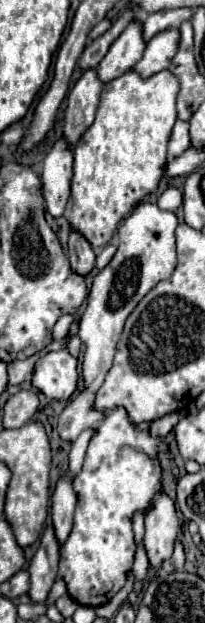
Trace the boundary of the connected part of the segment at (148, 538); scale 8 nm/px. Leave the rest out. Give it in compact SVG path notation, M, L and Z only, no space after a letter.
M156 494L152 508L146 514L144 548L150 560L150 568L160 570L162 562L172 556L172 546L178 534L178 516L174 502L164 494Z

